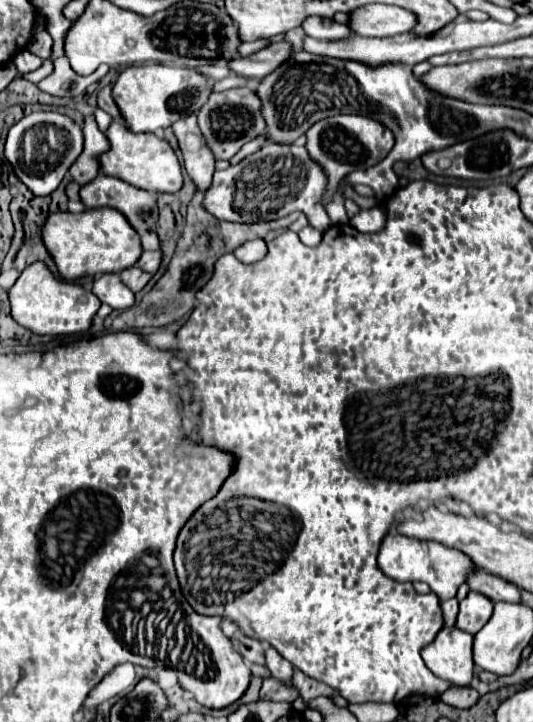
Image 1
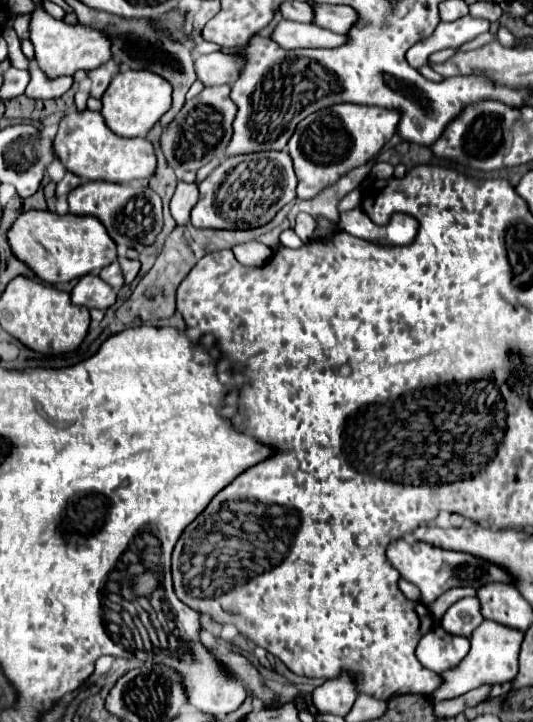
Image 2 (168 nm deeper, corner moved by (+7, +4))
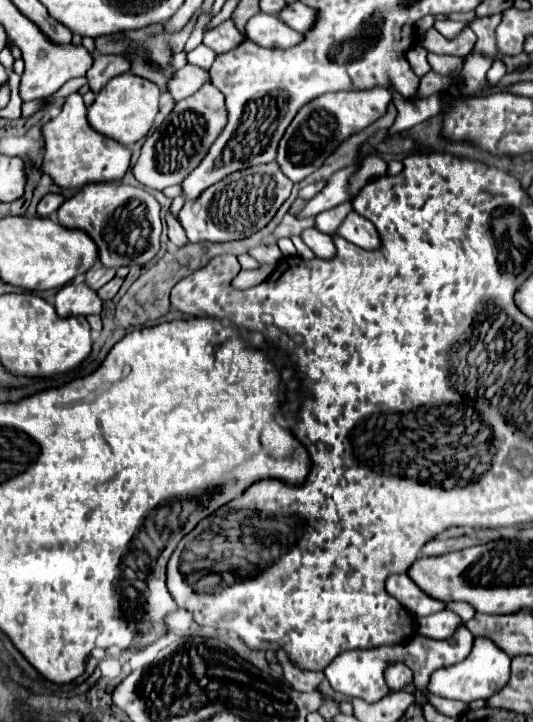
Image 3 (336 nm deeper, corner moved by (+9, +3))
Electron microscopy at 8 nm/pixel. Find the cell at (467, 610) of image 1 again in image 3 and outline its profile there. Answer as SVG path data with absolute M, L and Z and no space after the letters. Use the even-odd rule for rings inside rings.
M441 610L437 614L417 618L417 632L433 640L445 640L457 630L459 624L461 624L461 618L455 612Z

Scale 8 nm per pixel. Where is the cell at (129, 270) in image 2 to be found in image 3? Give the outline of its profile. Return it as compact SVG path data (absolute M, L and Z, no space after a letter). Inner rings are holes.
M113 278L109 284L105 284L103 288L99 288L97 294L101 296L103 302L105 302L105 300L111 300L111 298L117 294L117 290L121 288L121 284L123 284L123 278Z

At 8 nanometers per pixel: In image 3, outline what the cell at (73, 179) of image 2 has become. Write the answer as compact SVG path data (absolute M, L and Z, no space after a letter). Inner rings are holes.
M47 194L47 196L37 204L37 216L47 218L47 216L51 216L61 204L63 204L63 196L59 196L59 194Z

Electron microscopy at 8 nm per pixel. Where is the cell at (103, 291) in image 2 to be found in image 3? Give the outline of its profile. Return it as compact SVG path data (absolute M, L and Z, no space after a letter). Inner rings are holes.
M69 282L59 288L55 296L55 310L61 318L99 314L101 308L103 302L99 300L97 292L85 286L85 282Z

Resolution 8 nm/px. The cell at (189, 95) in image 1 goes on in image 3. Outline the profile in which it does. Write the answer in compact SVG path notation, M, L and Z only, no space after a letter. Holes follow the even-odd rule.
M127 72L115 76L101 88L95 102L87 108L87 120L95 132L117 140L123 146L131 146L133 142L147 136L159 110L159 96L161 92L153 82Z

